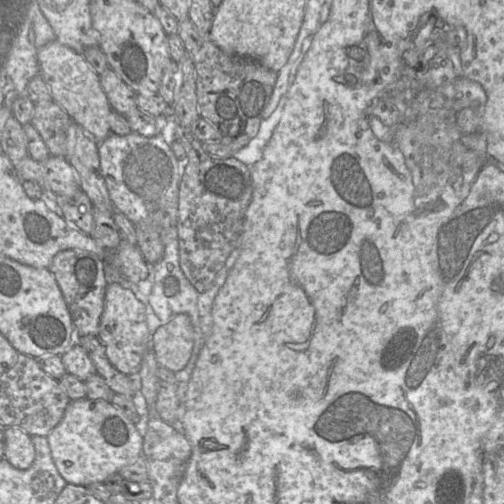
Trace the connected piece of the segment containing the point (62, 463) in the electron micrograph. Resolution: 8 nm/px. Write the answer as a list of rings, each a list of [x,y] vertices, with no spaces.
[[[82,398],[70,400],[60,422],[47,435],[52,459],[59,474],[73,485],[88,486],[103,483],[110,475],[119,473],[126,465],[142,455],[143,437],[135,424],[110,401]]]

